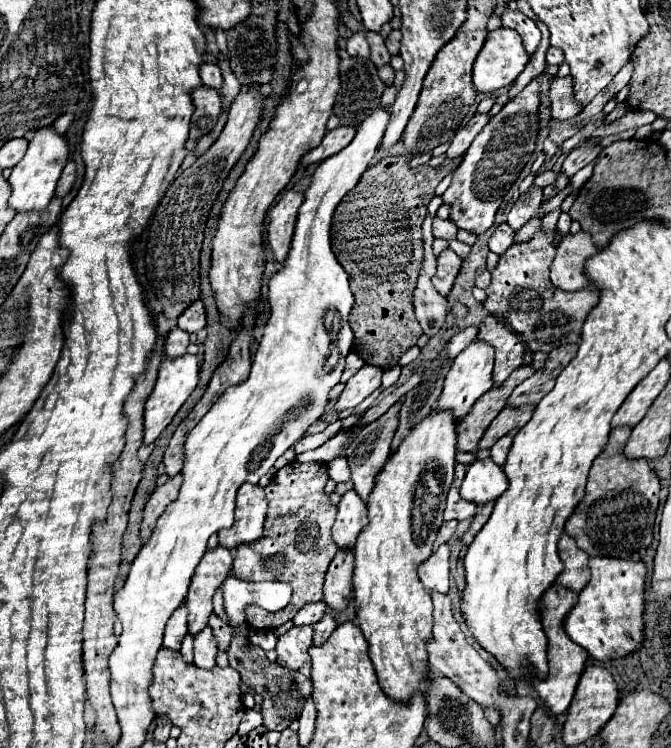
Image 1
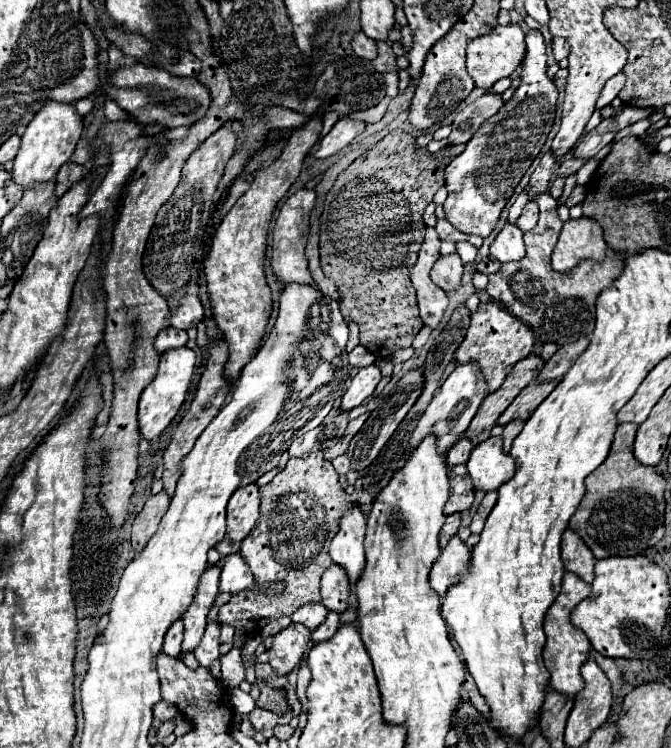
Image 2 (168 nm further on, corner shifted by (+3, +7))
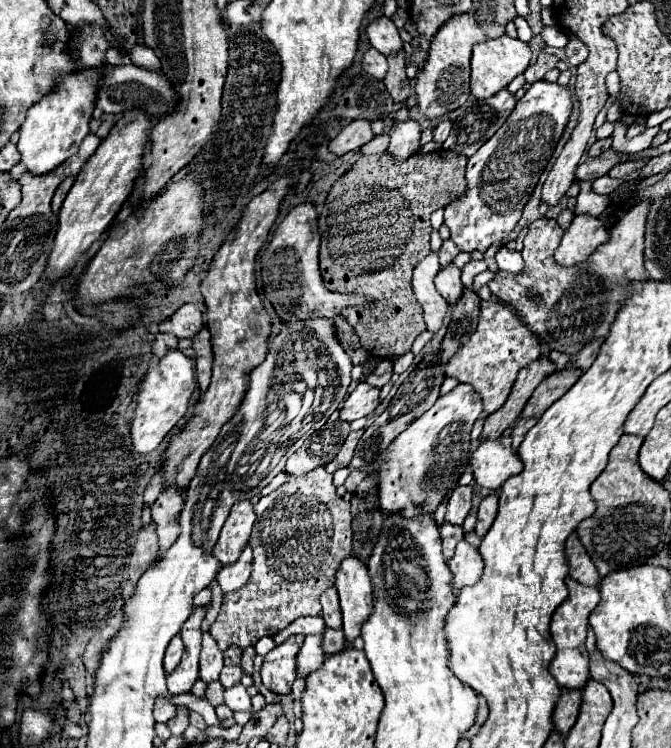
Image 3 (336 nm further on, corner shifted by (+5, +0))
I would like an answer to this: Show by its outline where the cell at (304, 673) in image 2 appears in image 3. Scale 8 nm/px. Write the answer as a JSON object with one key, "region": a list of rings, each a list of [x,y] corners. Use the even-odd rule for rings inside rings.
{"region":[[[320,634],[316,636],[308,636],[304,640],[304,646],[300,650],[298,656],[298,666],[296,666],[296,676],[298,678],[306,678],[310,672],[318,670],[324,662],[326,654],[322,652],[322,644],[320,644]]]}

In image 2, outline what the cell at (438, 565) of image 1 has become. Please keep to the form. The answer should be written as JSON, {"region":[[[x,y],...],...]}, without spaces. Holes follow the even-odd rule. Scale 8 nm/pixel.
{"region":[[[456,535],[442,549],[440,559],[434,563],[430,571],[430,585],[440,597],[444,597],[446,589],[460,583],[460,577],[468,573],[468,569],[470,569],[470,549]]]}

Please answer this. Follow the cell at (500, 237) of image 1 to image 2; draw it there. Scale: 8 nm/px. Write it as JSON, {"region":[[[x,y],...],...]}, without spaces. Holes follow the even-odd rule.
{"region":[[[508,223],[498,237],[494,239],[494,243],[490,245],[490,255],[496,257],[502,263],[508,261],[520,261],[524,257],[524,239],[522,239],[522,231],[518,227],[514,227],[512,223]]]}

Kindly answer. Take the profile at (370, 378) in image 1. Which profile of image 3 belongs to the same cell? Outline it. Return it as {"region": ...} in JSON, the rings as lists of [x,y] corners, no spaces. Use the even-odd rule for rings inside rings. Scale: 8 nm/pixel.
{"region":[[[360,382],[354,388],[354,392],[346,398],[346,402],[344,402],[342,410],[340,410],[340,420],[352,422],[352,420],[358,420],[362,416],[372,414],[376,410],[376,406],[380,404],[378,394],[380,394],[378,388],[372,388],[370,384]]]}

